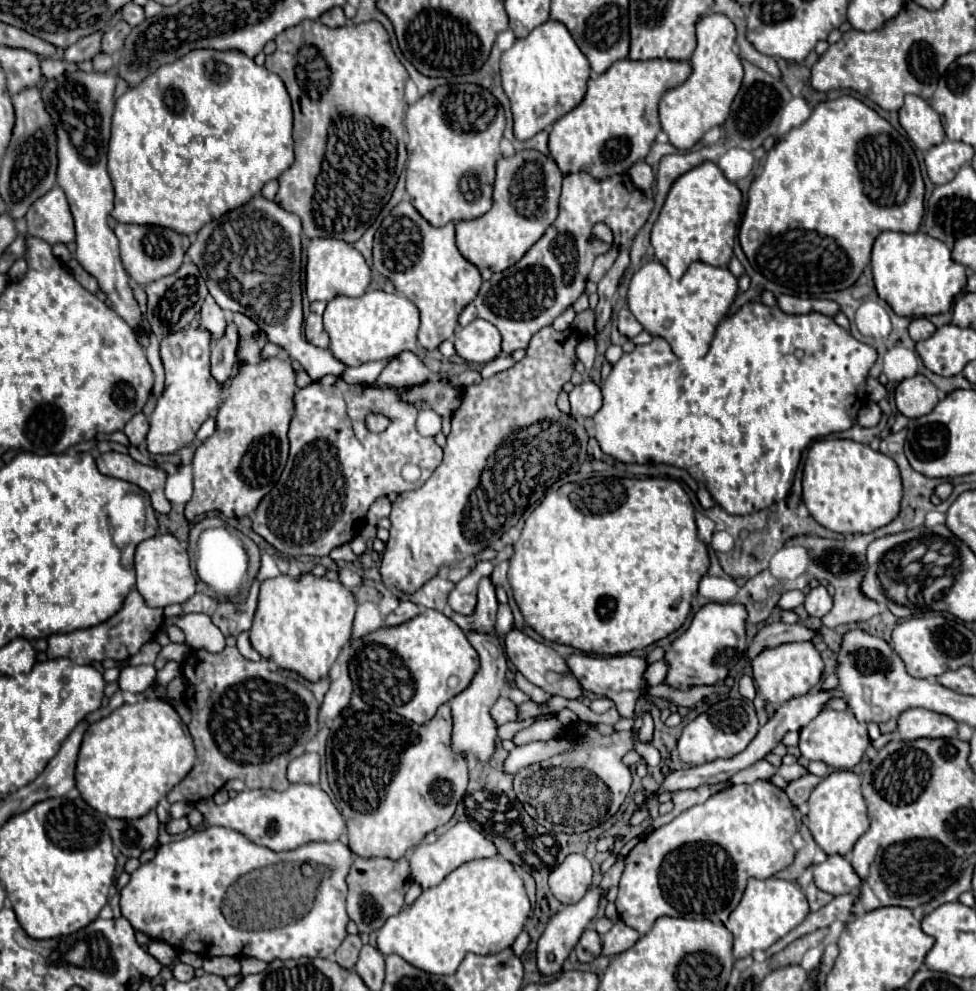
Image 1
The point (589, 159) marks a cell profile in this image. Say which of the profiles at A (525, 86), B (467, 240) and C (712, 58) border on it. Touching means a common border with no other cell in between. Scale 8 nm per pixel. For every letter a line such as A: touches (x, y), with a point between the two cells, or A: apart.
A: touches (576, 105)
B: touches (556, 164)
C: touches (671, 89)

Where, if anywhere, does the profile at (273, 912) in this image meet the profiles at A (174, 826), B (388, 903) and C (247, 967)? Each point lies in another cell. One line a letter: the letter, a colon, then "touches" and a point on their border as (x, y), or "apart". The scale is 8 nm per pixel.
A: touches (181, 834)
B: touches (347, 888)
C: touches (255, 958)

